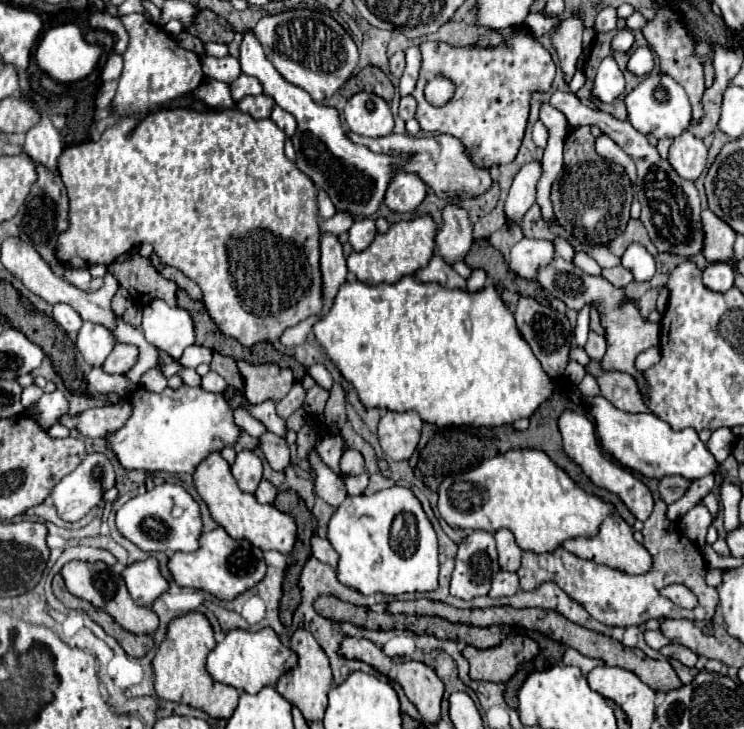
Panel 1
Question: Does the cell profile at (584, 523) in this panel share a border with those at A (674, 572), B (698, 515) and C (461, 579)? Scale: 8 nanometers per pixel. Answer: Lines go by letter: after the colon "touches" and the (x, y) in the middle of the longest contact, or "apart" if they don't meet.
A: touches (542, 551)
B: apart
C: touches (483, 529)

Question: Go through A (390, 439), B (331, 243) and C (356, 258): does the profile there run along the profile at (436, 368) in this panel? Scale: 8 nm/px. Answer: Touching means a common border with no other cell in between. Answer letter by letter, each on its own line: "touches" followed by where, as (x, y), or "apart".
A: touches (406, 411)
B: touches (337, 290)
C: touches (382, 282)

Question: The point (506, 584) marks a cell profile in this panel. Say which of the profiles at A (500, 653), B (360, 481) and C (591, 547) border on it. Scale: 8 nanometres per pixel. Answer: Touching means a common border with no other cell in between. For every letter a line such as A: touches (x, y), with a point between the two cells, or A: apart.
A: apart
B: apart
C: apart

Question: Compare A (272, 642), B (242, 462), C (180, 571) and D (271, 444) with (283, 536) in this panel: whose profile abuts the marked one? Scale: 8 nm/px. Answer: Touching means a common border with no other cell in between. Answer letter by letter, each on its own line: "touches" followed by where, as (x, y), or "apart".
A: apart
B: touches (236, 482)
C: touches (240, 538)
D: apart

